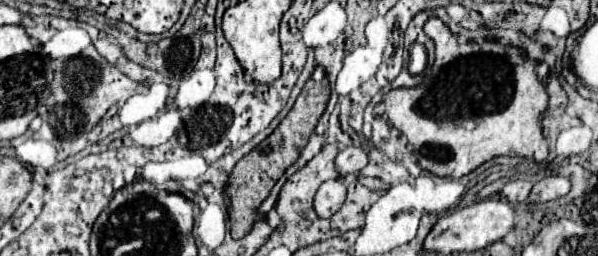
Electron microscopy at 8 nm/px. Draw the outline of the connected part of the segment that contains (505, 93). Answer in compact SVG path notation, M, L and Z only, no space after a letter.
M434 16L426 20L424 32L436 44L436 62L432 70L424 76L422 84L414 88L396 88L384 94L386 118L408 140L418 164L438 176L462 178L496 156L522 156L534 158L536 162L546 160L548 142L542 136L540 116L548 106L548 94L546 86L536 78L534 62L528 60L522 50L502 46L496 40L486 40L480 46L474 42L460 44L448 26Z

